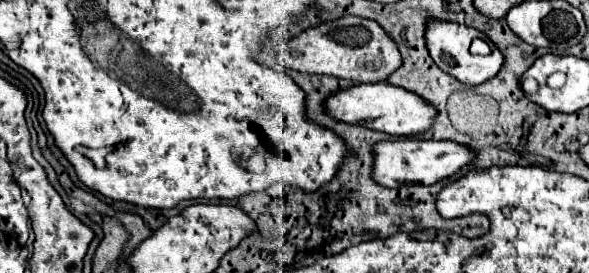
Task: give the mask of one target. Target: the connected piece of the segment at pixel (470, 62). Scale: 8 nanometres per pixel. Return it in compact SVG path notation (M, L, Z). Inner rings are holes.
M427 19L427 29L425 29L425 41L427 41L427 49L431 53L431 59L435 61L435 65L439 69L443 69L445 73L457 77L461 83L465 85L479 85L491 77L497 75L497 71L501 69L503 65L503 55L499 53L499 49L487 39L487 35L479 33L477 29L473 27L467 27L467 25L459 25L459 23L453 23L453 21L439 21L439 19ZM473 37L481 37L483 41L489 43L491 47L491 53L489 55L473 55L469 51L471 47L471 41Z

